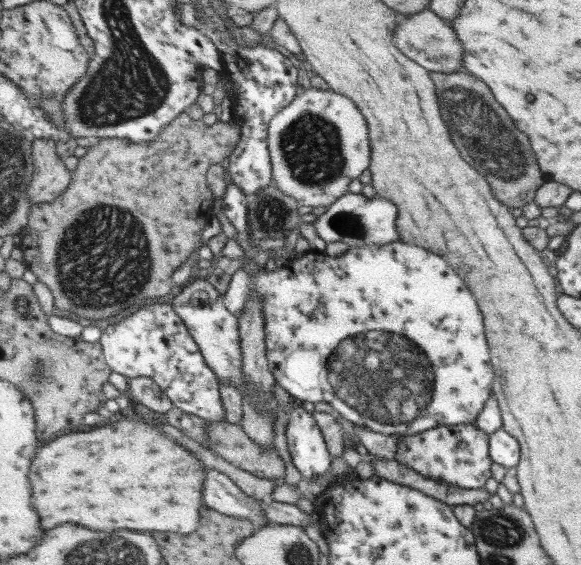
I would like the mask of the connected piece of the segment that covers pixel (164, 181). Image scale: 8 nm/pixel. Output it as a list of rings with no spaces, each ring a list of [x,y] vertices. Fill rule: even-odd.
[[[182,113],[160,132],[160,138],[154,142],[136,144],[128,138],[106,138],[89,147],[84,156],[77,158],[71,186],[53,202],[32,205],[24,236],[18,244],[27,268],[52,292],[54,306],[68,312],[70,298],[70,314],[78,314],[85,321],[104,320],[128,310],[136,313],[146,307],[146,300],[166,294],[173,296],[176,285],[172,274],[200,248],[202,230],[213,216],[214,200],[208,194],[212,190],[206,182],[208,168],[219,164],[226,156],[230,157],[241,138],[240,128],[234,120],[218,120],[207,126],[203,120],[192,120],[188,114]],[[110,206],[110,224],[78,224],[84,214],[88,216],[88,210],[94,208],[100,212],[100,208],[110,210]],[[122,208],[132,212],[132,216],[122,216]]]

